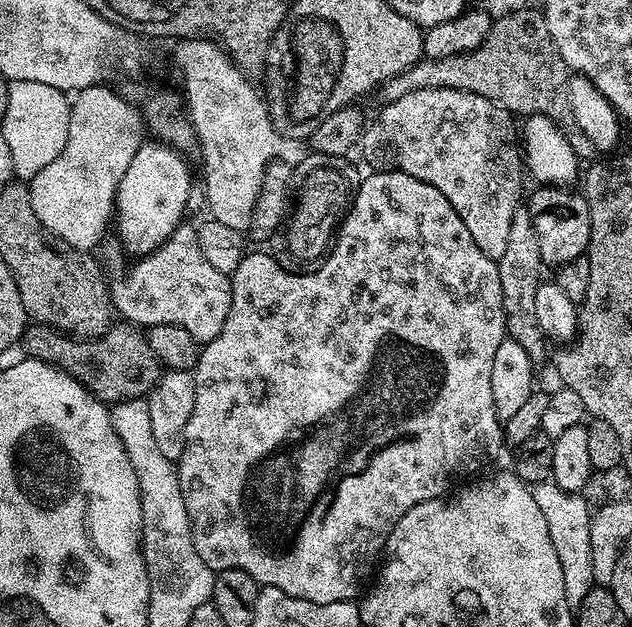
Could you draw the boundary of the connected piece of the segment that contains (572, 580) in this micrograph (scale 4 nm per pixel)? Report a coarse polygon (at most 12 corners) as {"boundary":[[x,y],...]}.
{"boundary":[[551,480],[535,484],[576,609],[595,584],[591,506]]}

